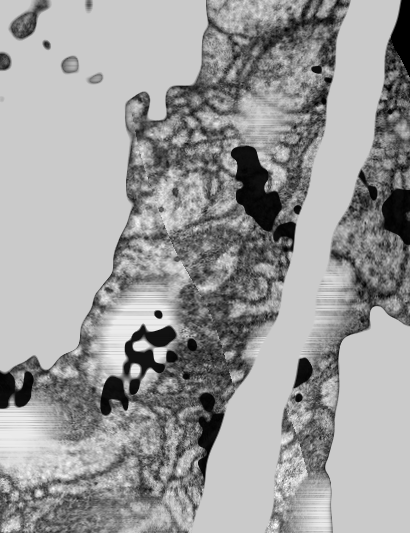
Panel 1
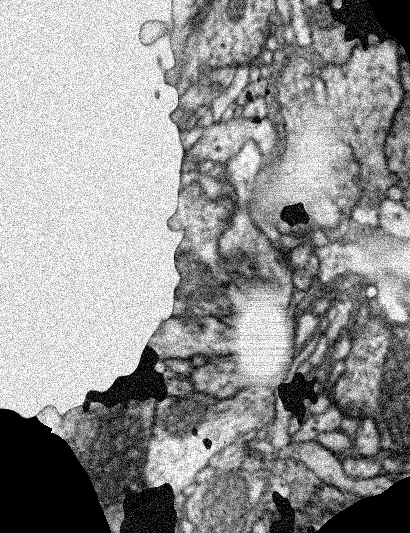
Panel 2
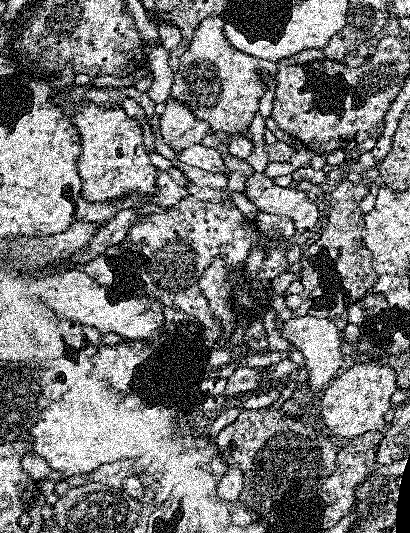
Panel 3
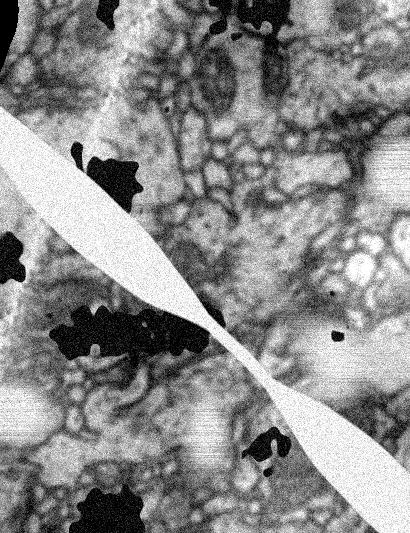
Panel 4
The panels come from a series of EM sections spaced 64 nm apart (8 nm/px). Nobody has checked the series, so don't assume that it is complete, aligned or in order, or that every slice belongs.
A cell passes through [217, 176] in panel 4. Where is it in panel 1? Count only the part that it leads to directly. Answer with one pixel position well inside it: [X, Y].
[164, 130]

